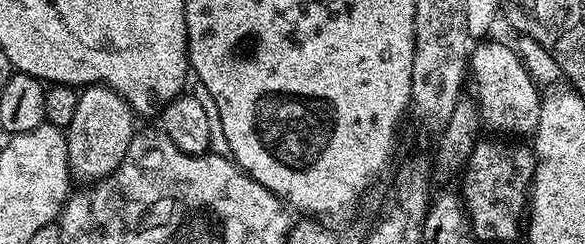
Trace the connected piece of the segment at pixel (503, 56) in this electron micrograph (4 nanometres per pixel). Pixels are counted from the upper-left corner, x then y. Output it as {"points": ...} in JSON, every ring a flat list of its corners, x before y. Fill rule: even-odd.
{"points":[[487,41,476,42,469,55,469,79,470,82,475,82,473,98,479,106,482,126,492,127,495,130,492,132,502,133,507,137,534,136,537,121,541,121,543,95,540,88,531,79,514,46,506,47,503,43,485,42]]}

